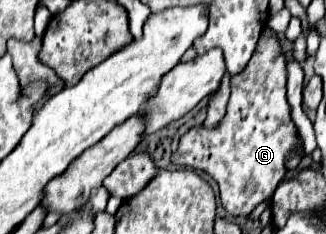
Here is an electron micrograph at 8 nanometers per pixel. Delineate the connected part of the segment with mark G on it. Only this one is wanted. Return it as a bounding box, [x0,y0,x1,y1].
[171,27,299,217]

